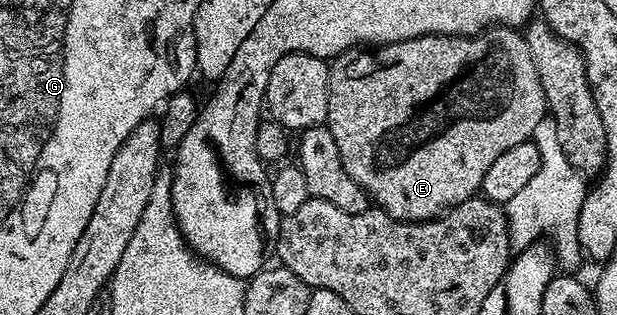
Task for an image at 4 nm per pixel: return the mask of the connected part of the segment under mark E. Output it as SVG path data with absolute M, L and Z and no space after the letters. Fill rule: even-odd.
M495 24L471 34L422 34L418 38L401 38L399 42L387 42L377 48L358 48L353 52L343 52L337 55L335 62L338 63L333 63L328 87L330 114L334 117L333 125L348 151L348 162L352 167L353 177L361 185L363 182L391 214L405 216L411 220L433 218L450 207L459 206L464 200L475 197L481 191L484 176L488 168L492 168L496 156L508 152L508 148L516 144L529 141L533 135L530 133L541 124L542 117L546 114L548 95L540 78L536 60L528 48L525 37L517 29L506 24Z

